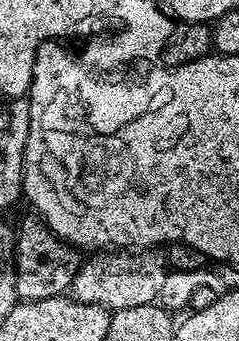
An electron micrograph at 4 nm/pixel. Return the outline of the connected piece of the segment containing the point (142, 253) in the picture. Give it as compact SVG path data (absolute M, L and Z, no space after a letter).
M134 247L129 251L110 251L105 254L102 262L94 261L83 264L82 270L72 279L68 293L75 301L80 303L92 303L102 305L105 309L117 311L128 307L140 307L157 302L160 295L160 287L164 284L164 279L168 272L168 261L165 256L161 257L161 252L150 247Z

